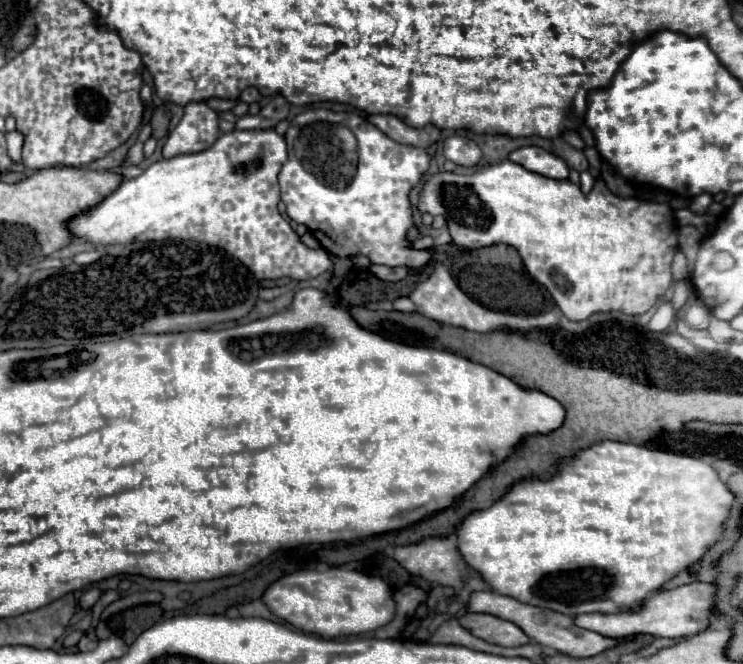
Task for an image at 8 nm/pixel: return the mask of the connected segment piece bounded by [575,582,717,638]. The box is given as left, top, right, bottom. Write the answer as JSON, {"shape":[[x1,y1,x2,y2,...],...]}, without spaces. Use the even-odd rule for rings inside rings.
{"shape":[[691,582,673,590,663,590,657,594,651,594,641,612,623,612,623,614,581,614,575,616,575,624,585,628,585,630,593,630,599,632,603,636,613,636,613,638,623,638,629,634,653,634,653,636,667,636,667,638,679,638,679,636,693,636,697,632,705,630,705,624,709,624,709,616,715,614,715,600,713,596,717,596,717,584,707,584,707,582]]}

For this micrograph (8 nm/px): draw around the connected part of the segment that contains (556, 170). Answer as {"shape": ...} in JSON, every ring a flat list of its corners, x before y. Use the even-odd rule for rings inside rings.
{"shape":[[539,146,517,148,507,158,521,164,523,168,529,168,529,172,537,172,541,176,549,176,549,178,557,178,557,180,569,176,567,164,561,158,549,154,547,150,543,150]]}

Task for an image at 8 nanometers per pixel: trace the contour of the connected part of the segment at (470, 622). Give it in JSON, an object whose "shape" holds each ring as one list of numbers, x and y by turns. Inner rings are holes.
{"shape":[[467,612,459,618,461,626,471,630,475,636,499,644,499,646,523,646,529,642,529,636,517,628,517,624,509,620,501,620,493,614,479,614,479,612]]}

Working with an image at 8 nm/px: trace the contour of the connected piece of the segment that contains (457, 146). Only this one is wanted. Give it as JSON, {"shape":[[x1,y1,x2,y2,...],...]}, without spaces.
{"shape":[[451,136,445,140,445,158,453,160,459,166,475,166,481,162,481,150,479,146,463,136]]}

